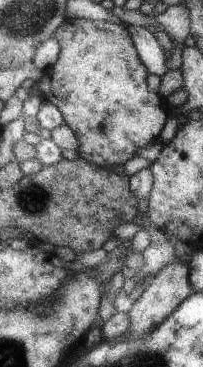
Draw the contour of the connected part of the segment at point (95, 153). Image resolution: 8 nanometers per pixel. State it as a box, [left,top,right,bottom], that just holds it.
[39,19,170,169]

